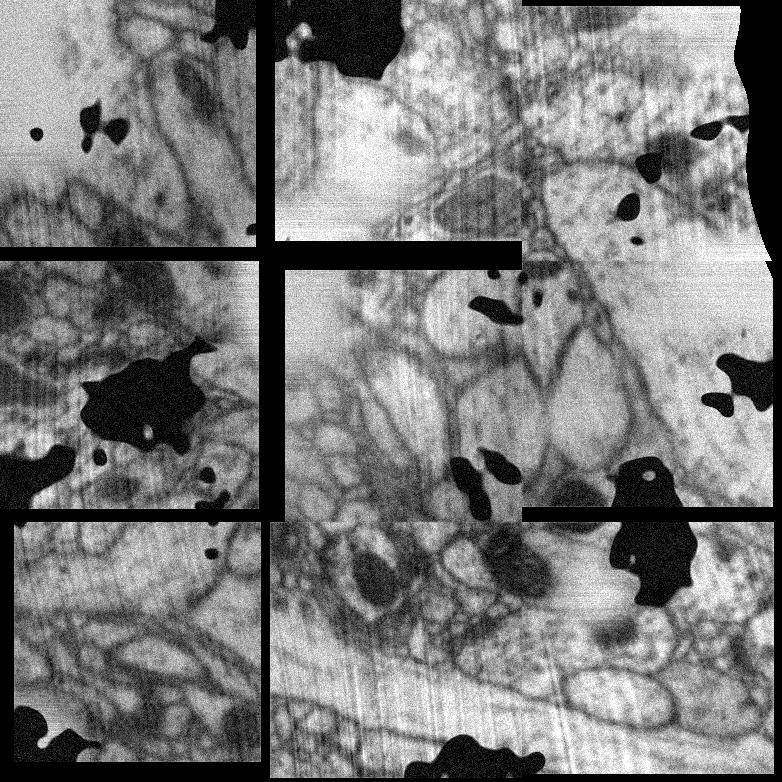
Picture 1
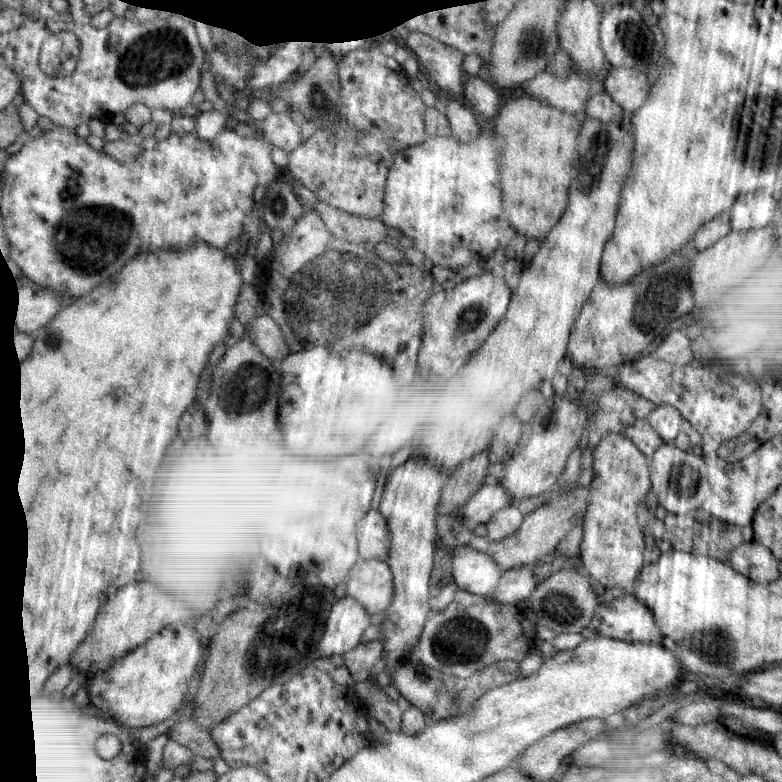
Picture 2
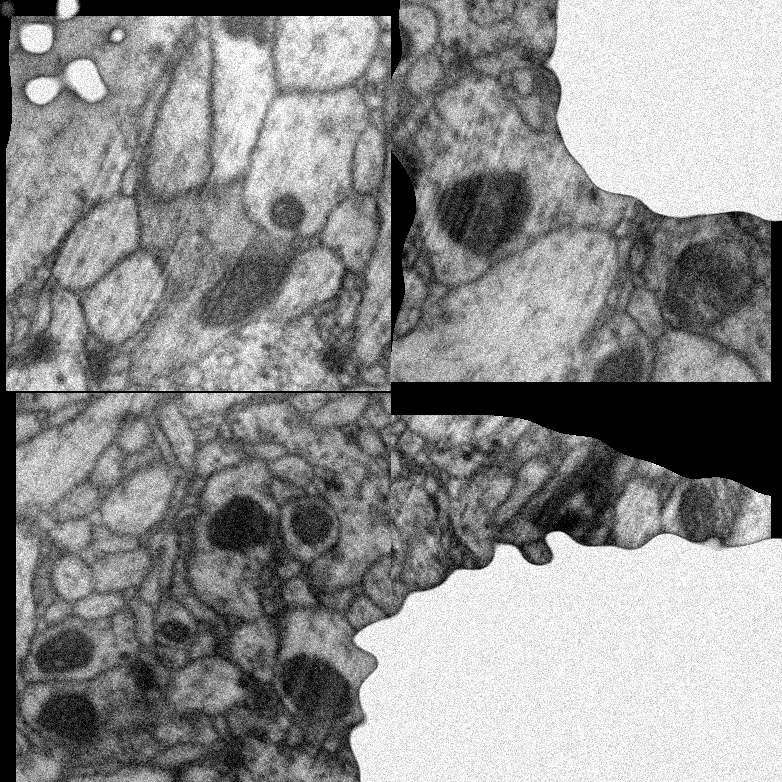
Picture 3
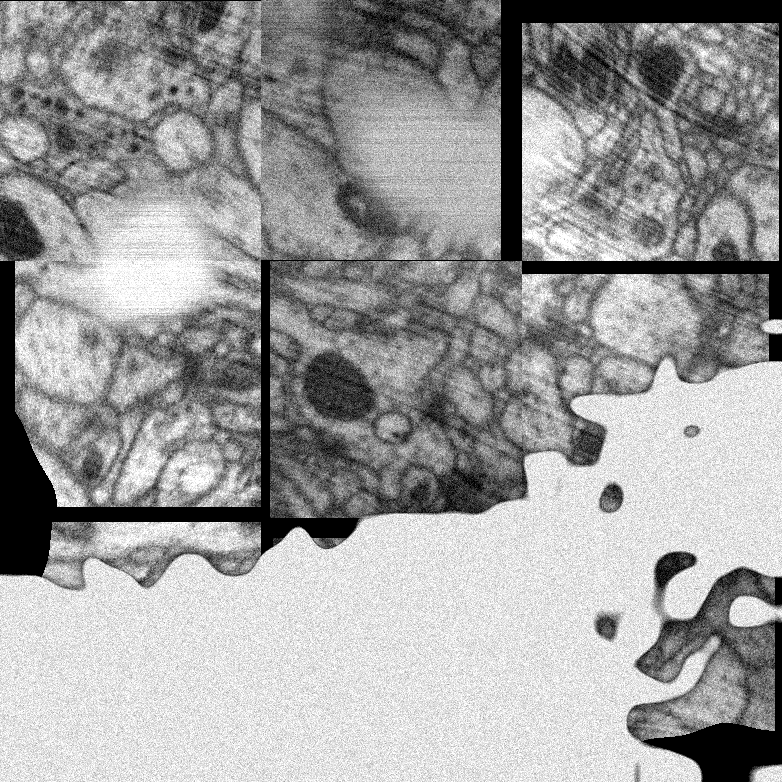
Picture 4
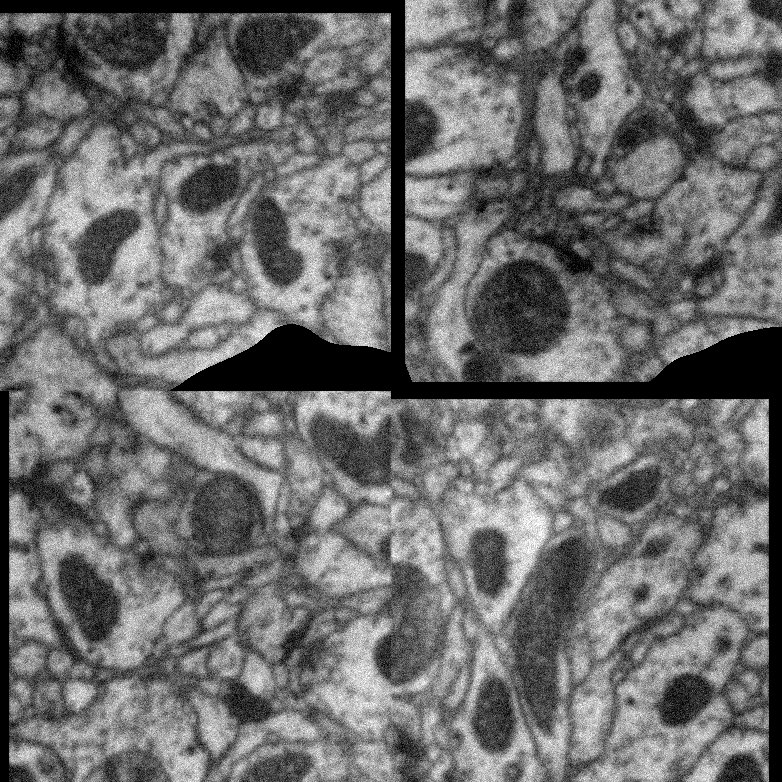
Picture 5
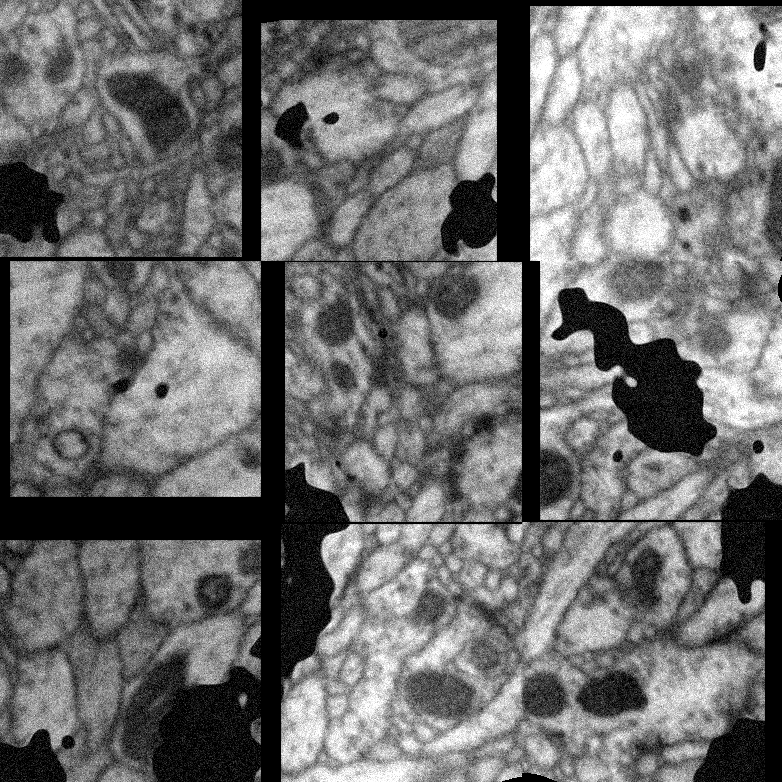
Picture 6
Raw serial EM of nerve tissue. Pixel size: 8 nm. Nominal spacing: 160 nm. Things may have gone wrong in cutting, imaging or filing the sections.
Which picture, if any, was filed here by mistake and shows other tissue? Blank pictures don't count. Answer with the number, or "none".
5

